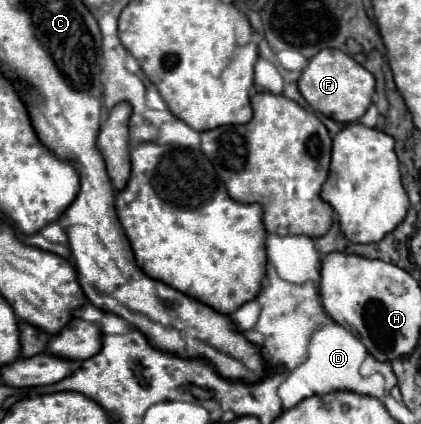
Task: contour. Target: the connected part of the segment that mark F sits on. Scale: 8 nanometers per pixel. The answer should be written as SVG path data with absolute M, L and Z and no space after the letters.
M325 48L317 56L313 56L297 84L299 84L299 92L315 112L321 112L343 124L357 122L367 112L371 104L371 96L375 92L373 74L365 70L361 64L357 64L345 52L333 48Z

